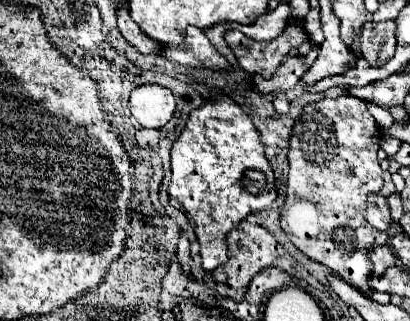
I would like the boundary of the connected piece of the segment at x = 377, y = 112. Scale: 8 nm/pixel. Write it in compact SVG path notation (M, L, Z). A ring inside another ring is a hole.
M367 103L367 108L381 128L387 128L393 124L393 118L387 110L374 103Z

